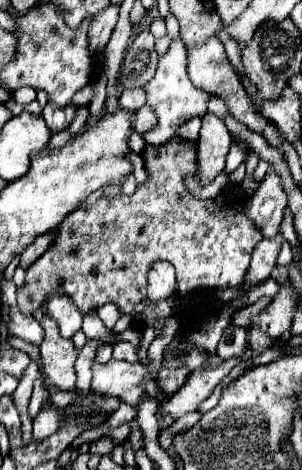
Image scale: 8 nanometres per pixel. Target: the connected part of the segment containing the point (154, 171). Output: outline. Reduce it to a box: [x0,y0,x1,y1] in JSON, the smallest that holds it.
[17,136,263,336]

